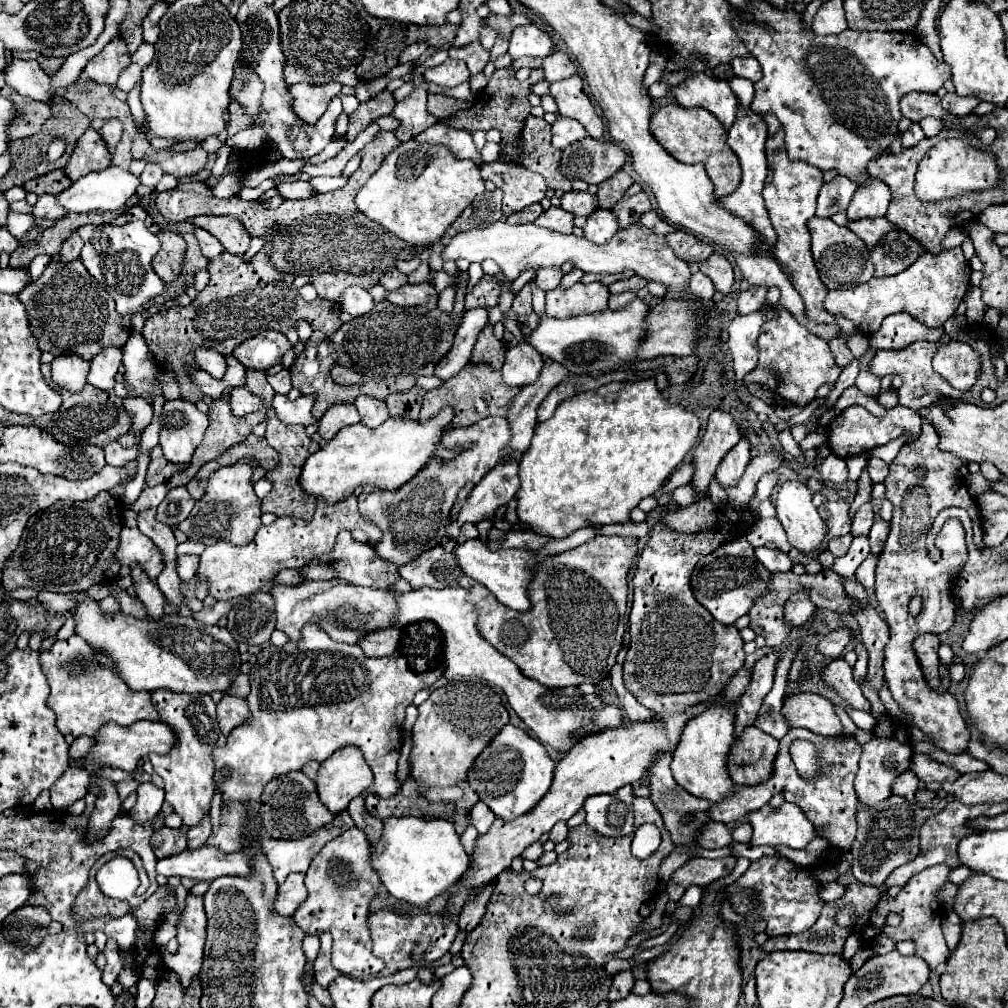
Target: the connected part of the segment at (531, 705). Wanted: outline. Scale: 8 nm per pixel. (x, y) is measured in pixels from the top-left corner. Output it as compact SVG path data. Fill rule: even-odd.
M419 588L411 590L407 594L397 594L393 592L399 606L397 606L397 628L401 630L407 624L415 622L433 622L441 634L443 634L443 646L445 646L445 658L447 666L443 676L449 682L461 682L461 680L483 680L493 686L499 686L511 708L517 712L517 716L525 722L529 732L535 734L535 738L543 744L549 744L557 752L567 752L573 746L571 734L575 728L583 724L581 718L587 718L587 724L591 724L591 732L609 728L609 726L619 726L623 724L623 714L617 706L605 702L603 698L595 698L595 694L583 694L579 688L561 688L561 690L551 690L541 686L535 680L529 680L521 674L517 664L497 652L483 636L479 636L479 630L475 628L477 612L475 606L467 600L469 590L467 588L443 588L443 590L433 590L433 588Z

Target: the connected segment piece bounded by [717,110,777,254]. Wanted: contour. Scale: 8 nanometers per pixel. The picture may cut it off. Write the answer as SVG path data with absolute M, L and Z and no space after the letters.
M739 110L737 118L735 118L735 124L727 132L727 144L733 148L733 152L741 160L743 176L741 176L741 184L737 186L737 190L733 194L723 196L723 198L717 200L719 206L723 206L725 210L733 212L741 220L745 220L761 236L761 242L757 246L757 254L771 252L773 250L773 244L777 240L775 230L773 230L773 226L769 222L769 214L767 214L765 204L763 204L763 196L761 196L763 186L765 186L765 178L767 178L767 172L769 172L769 166L767 166L767 160L765 160L765 142L767 142L767 126L765 126L765 120L759 114L751 112L751 110L749 112Z

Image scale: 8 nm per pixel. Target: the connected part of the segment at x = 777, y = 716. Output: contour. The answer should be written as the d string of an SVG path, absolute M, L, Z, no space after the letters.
M791 644L785 658L777 664L773 688L763 698L763 706L761 706L759 716L755 720L755 726L759 730L767 732L769 736L773 736L777 740L781 740L789 732L789 724L783 718L781 708L783 708L783 696L785 696L785 688L787 688L787 674L789 674L789 666L791 666L791 660L793 660L795 652L797 652L797 644Z

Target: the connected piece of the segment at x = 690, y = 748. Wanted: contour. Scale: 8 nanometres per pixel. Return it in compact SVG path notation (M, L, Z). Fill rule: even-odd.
M741 668L725 686L723 694L719 694L725 700L725 704L713 704L713 708L707 708L705 712L689 720L673 752L673 762L671 762L673 778L683 786L683 790L691 792L697 798L705 798L713 804L719 800L727 800L735 794L735 782L731 780L727 772L727 756L729 756L731 744L735 742L735 736L733 736L735 706L739 696L745 692L745 686L749 684L749 676L751 672Z

